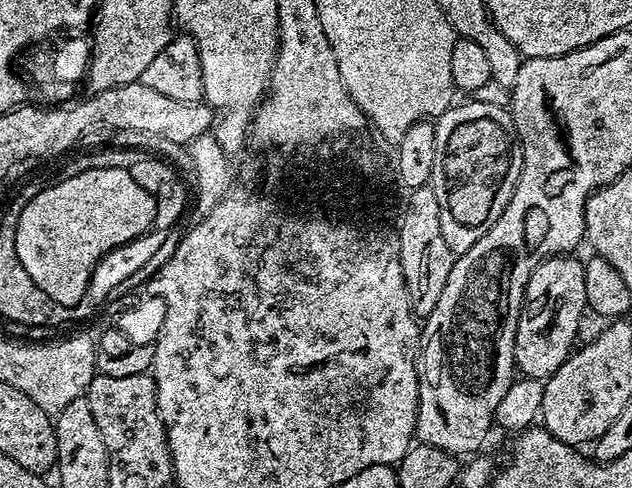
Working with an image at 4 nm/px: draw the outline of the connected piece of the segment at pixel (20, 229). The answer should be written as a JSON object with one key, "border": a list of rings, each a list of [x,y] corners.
{"border":[[[108,166],[99,172],[87,172],[87,176],[79,176],[79,180],[67,180],[67,184],[51,188],[51,192],[46,192],[39,196],[39,200],[25,206],[17,222],[17,259],[25,274],[29,274],[29,278],[33,278],[33,282],[37,282],[37,286],[41,286],[41,290],[53,298],[53,302],[61,302],[61,306],[73,306],[83,302],[90,276],[102,256],[142,236],[154,223],[155,199],[149,190],[137,186],[126,167]]]}

